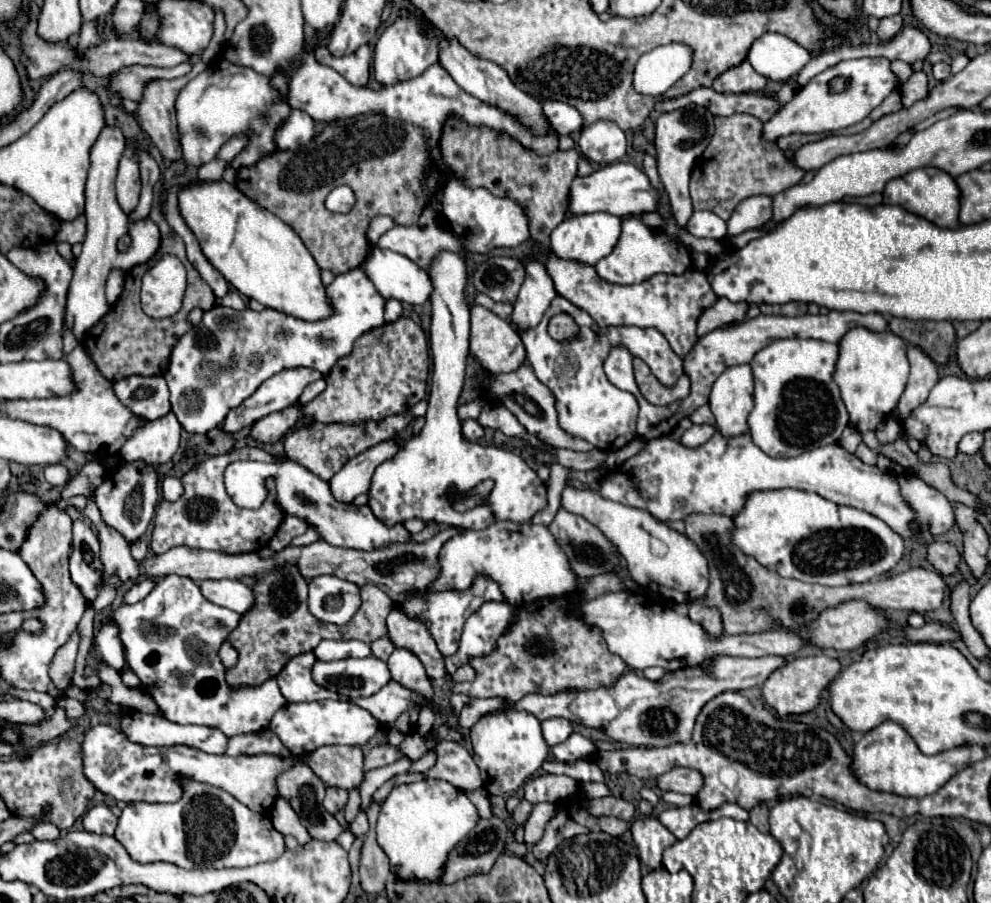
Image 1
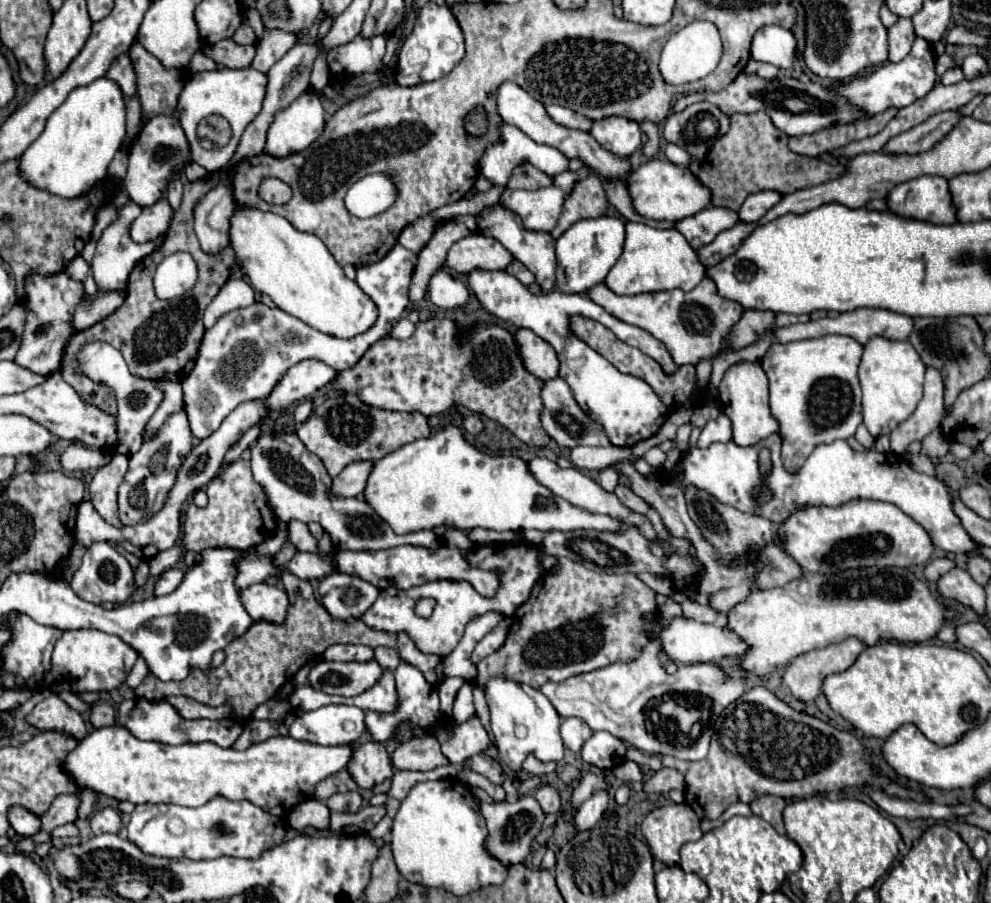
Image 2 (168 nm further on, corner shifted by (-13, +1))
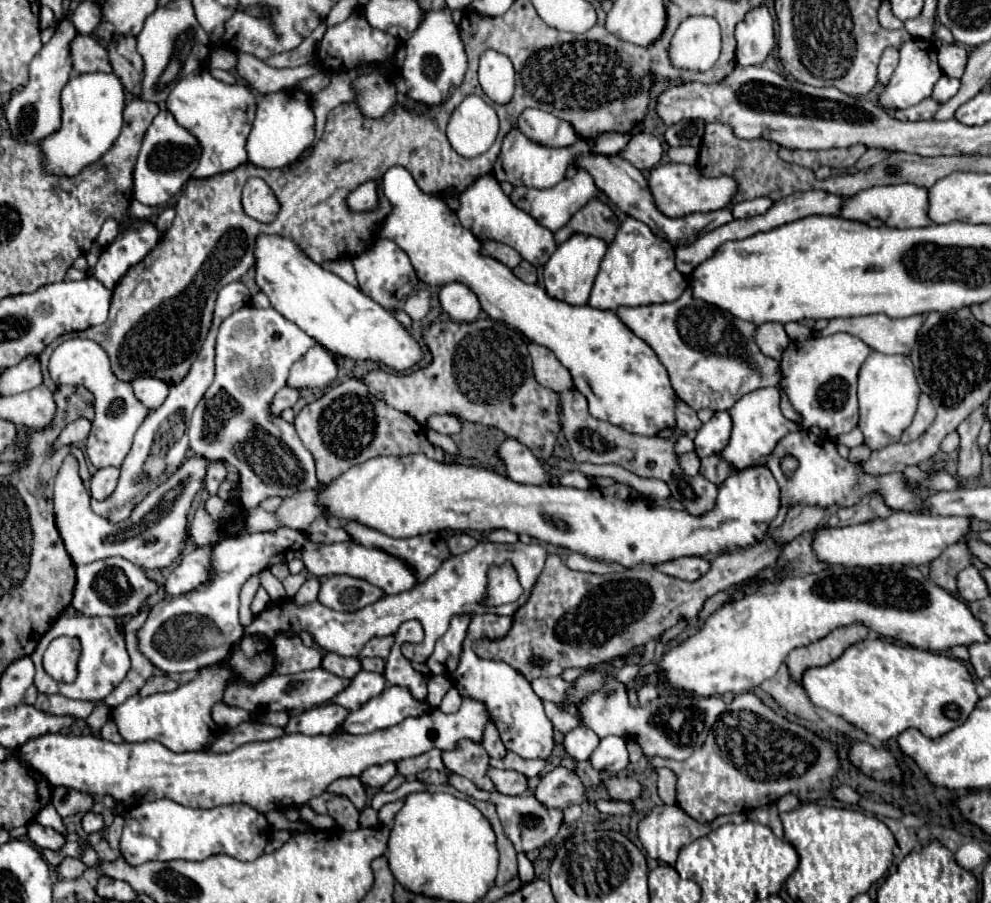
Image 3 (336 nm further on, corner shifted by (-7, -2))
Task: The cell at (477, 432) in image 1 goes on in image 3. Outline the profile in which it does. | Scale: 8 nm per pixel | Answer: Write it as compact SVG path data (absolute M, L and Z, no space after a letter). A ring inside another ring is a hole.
M431 415L425 423L427 429L433 429L437 433L443 433L443 435L453 435L453 433L459 433L461 431L461 425L459 425L459 419L455 415Z

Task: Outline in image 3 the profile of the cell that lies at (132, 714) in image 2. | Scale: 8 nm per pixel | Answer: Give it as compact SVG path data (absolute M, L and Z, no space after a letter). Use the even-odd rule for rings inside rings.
M225 665L203 667L193 681L181 685L171 693L129 697L125 703L111 711L111 719L127 743L159 741L173 753L203 751L219 737L219 727L211 719L211 709L223 699L223 691L231 679L233 677L229 677L229 669L225 669Z

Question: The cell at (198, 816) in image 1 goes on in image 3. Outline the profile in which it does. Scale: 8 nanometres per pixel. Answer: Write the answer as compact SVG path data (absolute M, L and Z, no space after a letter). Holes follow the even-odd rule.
M159 799L153 803L141 803L137 807L131 807L123 813L125 827L121 835L121 853L129 865L143 865L147 861L173 861L173 859L185 859L185 861L203 861L211 855L225 853L241 861L253 861L263 853L263 847L267 843L267 819L265 815L257 813L249 805L223 805L213 809L191 809L185 805L179 805L169 799Z

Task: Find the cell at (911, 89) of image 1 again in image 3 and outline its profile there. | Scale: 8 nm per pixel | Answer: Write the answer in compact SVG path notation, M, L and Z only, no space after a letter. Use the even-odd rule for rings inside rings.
M943 43L939 47L939 65L949 77L961 77L963 75L965 65L967 65L967 57L969 57L967 49L961 45Z

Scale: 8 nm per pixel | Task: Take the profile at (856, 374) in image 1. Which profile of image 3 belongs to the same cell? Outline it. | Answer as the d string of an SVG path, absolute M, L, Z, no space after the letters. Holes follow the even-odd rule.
M873 351L859 371L859 429L865 435L865 445L871 451L885 449L901 439L901 433L911 425L917 411L919 385L913 373L913 363L907 355L885 355Z

